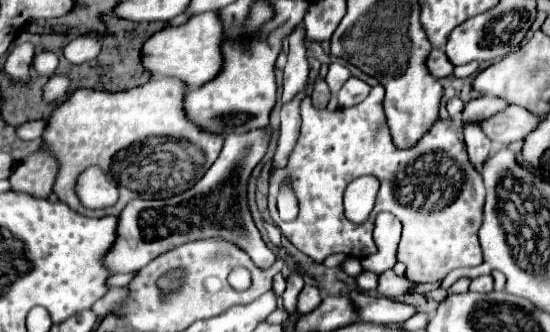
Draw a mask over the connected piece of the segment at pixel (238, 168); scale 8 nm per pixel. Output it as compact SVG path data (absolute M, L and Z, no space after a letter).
M268 127L248 131L244 135L228 135L220 157L192 189L170 199L134 199L128 203L118 217L116 241L106 251L102 265L110 273L132 273L180 243L204 237L220 237L224 241L240 245L240 249L244 249L258 267L268 267L276 255L262 241L260 231L252 223L252 215L246 203L246 183L252 169L266 153L268 137Z

